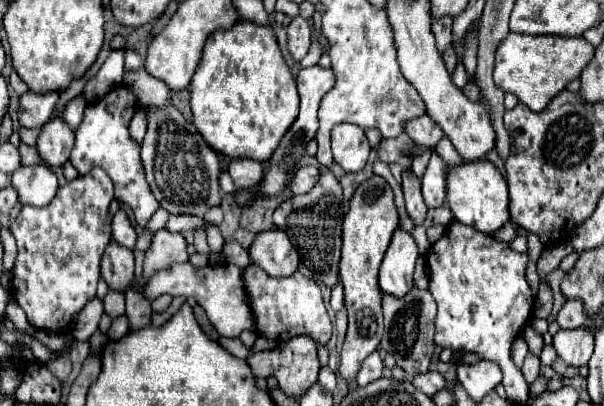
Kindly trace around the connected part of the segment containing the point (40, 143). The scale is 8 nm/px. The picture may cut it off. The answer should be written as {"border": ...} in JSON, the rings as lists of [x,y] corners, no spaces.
{"border":[[[53,116],[43,128],[37,138],[37,152],[41,160],[55,168],[63,166],[69,160],[69,152],[73,148],[73,130],[57,116]]]}

